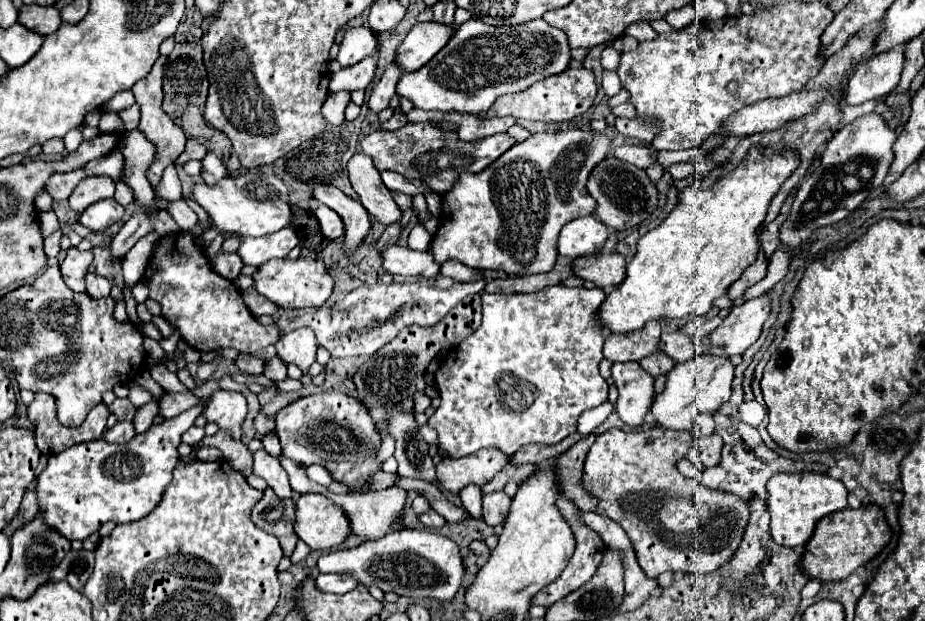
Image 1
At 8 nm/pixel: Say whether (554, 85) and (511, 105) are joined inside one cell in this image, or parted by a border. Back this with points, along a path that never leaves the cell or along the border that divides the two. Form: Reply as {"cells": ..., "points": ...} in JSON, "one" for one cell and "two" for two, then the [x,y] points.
{"cells":"one","points":[[547,104]]}

